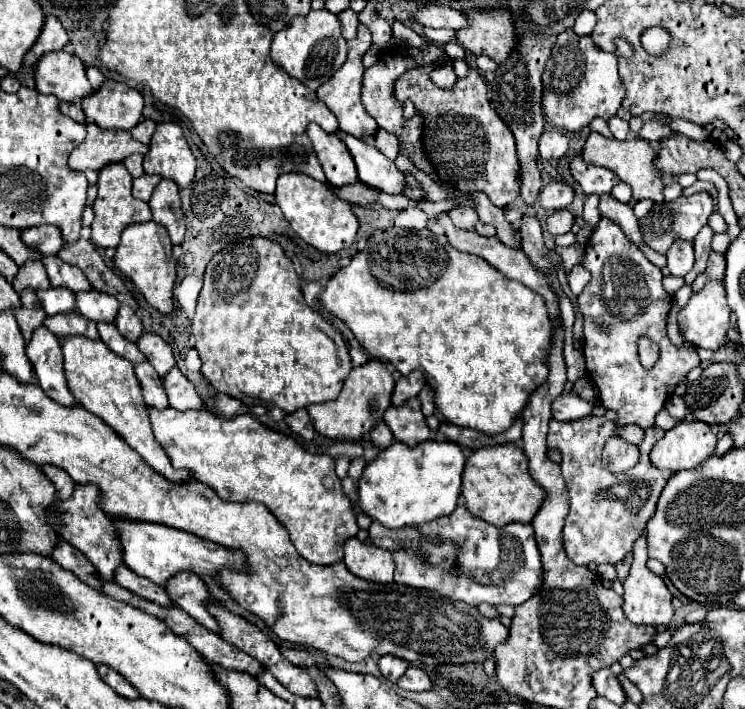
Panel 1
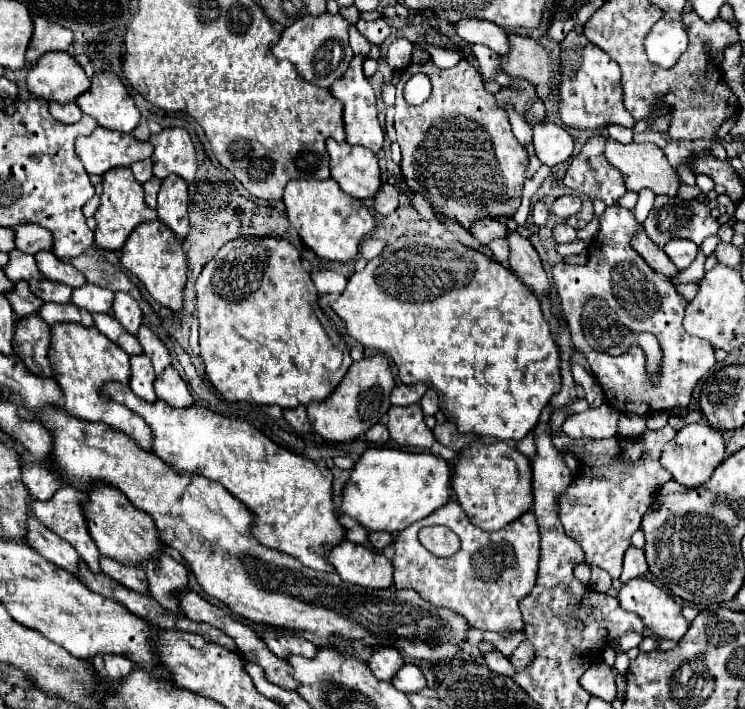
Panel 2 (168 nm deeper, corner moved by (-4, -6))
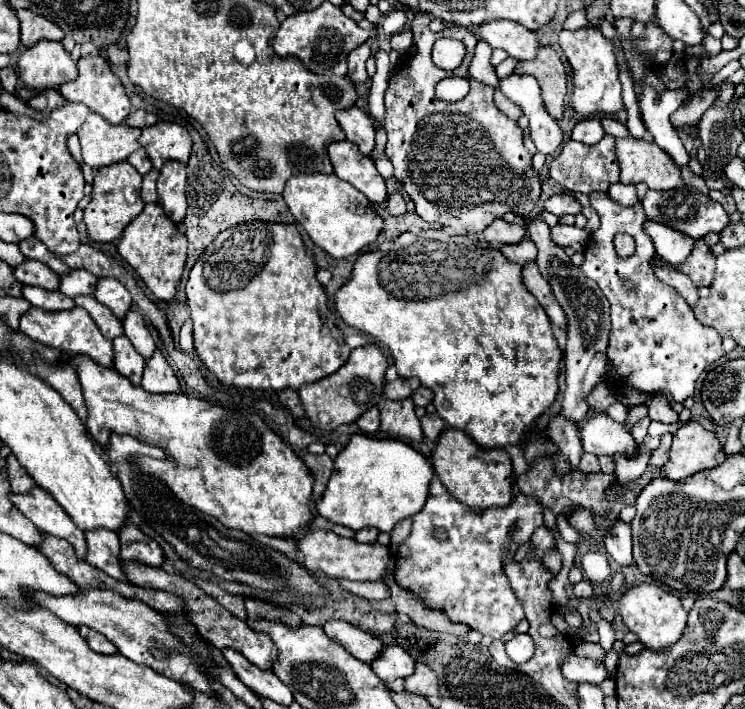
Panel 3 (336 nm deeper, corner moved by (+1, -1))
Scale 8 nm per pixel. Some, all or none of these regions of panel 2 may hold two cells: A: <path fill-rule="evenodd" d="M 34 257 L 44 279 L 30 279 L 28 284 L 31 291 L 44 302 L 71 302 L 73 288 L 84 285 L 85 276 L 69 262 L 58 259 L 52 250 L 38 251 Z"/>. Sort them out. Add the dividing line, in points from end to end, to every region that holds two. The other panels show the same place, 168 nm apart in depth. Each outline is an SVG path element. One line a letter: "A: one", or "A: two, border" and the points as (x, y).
A: two, border (44, 279), (48, 278), (63, 282), (72, 288)

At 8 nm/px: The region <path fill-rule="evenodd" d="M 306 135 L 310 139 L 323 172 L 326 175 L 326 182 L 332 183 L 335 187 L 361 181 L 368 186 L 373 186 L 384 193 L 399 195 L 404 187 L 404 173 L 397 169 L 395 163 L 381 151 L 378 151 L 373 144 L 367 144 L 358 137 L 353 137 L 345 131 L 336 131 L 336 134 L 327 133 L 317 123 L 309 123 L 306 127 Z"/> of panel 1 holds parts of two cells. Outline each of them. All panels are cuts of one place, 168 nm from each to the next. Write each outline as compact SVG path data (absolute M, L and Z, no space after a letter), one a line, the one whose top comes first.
M312 122L306 127L306 135L325 172L326 182L332 183L335 187L344 187L359 181L353 157L336 134L327 133L317 123Z
M336 131L338 139L348 147L357 169L359 181L382 190L384 193L399 195L404 187L404 173L397 169L395 163L373 144L367 144L358 137L345 131Z

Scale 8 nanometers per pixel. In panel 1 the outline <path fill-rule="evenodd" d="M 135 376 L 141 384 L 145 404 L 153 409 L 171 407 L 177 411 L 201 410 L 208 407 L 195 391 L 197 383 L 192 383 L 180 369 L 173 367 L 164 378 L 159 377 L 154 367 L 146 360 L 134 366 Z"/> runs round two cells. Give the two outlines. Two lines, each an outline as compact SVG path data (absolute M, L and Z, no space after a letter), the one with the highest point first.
M146 360L134 366L135 376L141 384L145 404L153 409L163 410L170 407L168 395L163 388L162 377L159 377L154 367Z
M177 366L173 367L173 370L162 378L162 381L172 409L182 412L183 410L201 410L208 407L208 404L203 403L203 399L195 391L197 383L192 383Z

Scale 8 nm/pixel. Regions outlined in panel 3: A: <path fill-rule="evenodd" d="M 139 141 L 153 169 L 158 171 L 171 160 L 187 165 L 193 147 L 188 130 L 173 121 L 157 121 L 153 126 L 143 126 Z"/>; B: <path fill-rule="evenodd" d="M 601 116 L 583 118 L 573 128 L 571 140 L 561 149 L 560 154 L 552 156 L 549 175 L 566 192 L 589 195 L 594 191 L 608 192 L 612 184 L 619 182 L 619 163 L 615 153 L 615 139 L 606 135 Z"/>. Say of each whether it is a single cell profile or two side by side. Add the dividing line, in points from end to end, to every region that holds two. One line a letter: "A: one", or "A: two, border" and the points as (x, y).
A: one
B: two, border (605, 135), (592, 145), (571, 139)

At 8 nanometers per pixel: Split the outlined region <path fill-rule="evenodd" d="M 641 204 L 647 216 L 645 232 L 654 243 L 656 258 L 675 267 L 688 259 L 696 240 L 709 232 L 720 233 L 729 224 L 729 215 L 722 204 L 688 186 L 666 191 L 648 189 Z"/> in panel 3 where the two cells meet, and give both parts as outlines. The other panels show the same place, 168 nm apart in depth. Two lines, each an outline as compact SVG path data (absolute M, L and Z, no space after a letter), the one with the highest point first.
M688 186L666 191L648 189L641 204L647 221L668 226L668 228L690 236L694 241L701 240L709 232L720 233L729 224L729 215L722 204Z
M647 221L645 232L654 243L656 258L669 262L675 267L688 259L694 249L695 241L690 236L668 226Z

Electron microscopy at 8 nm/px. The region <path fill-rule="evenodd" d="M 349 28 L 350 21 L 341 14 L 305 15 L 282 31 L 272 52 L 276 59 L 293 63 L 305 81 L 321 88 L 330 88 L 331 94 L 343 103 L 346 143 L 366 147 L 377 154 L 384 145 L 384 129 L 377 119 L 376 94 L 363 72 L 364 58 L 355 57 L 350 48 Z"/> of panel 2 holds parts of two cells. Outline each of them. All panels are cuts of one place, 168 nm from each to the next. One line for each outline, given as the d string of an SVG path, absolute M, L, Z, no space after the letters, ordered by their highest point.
M326 12L317 16L305 15L282 31L279 41L272 47L273 56L293 63L305 81L321 88L330 88L334 81L344 77L355 57L349 44L349 28L350 21L341 14Z
M360 56L354 57L344 77L341 77L341 80L334 81L330 90L331 94L343 103L343 121L346 133L346 143L349 143L349 145L366 147L377 154L384 145L384 129L381 128L380 121L377 119L378 112L377 106L375 105L376 94L374 93L370 81L364 75L363 63L364 58Z

